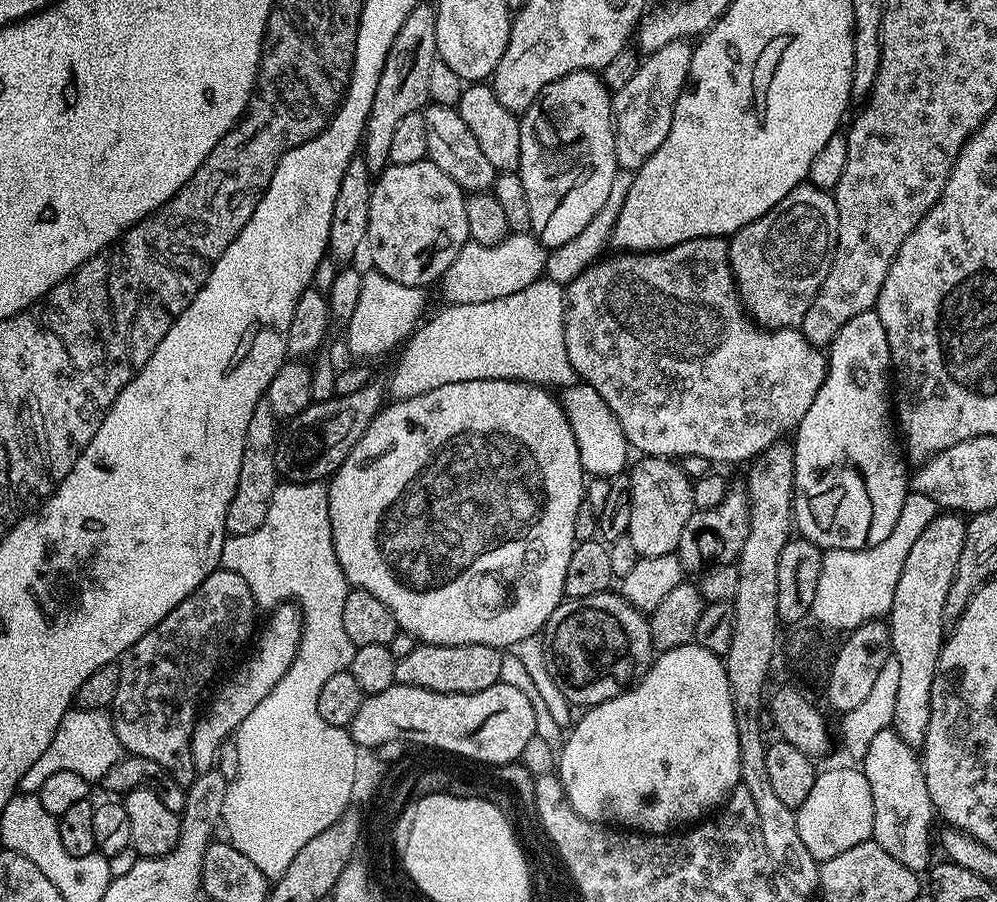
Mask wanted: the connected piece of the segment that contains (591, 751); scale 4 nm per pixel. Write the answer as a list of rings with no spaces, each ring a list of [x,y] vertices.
[[[693,642],[686,646],[678,646],[674,650],[659,653],[653,659],[648,671],[635,684],[606,702],[591,705],[585,712],[588,713],[581,720],[579,717],[572,724],[564,741],[564,747],[559,749],[558,775],[560,785],[564,787],[564,793],[572,809],[592,824],[623,826],[625,829],[635,830],[641,834],[668,834],[715,813],[740,784],[738,726],[734,726],[734,706],[732,705],[730,682],[724,669],[724,661],[698,643]]]

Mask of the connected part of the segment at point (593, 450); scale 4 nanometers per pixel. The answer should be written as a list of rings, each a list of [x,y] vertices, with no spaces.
[[[577,382],[565,387],[559,393],[558,399],[570,422],[570,430],[574,430],[574,438],[578,442],[580,461],[585,473],[589,477],[605,478],[615,478],[621,475],[630,464],[630,459],[628,460],[630,445],[626,434],[622,434],[622,426],[618,418],[610,410],[610,406],[606,406],[602,394],[598,394],[594,386]]]

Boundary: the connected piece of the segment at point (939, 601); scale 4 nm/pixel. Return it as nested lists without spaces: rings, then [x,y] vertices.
[[[939,514],[922,531],[905,565],[898,577],[897,589],[894,590],[893,606],[886,615],[890,656],[898,666],[898,694],[894,697],[894,718],[890,727],[902,739],[917,750],[923,749],[926,730],[930,726],[930,686],[934,682],[934,670],[938,666],[940,647],[946,639],[946,621],[944,610],[946,594],[950,594],[950,582],[954,582],[954,570],[958,570],[958,558],[962,554],[962,546],[968,529],[965,517],[960,514]]]

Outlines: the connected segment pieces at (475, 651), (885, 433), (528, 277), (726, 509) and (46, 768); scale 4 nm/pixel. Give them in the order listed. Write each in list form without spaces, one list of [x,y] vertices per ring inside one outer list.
[[[417,643],[414,650],[397,659],[394,678],[397,684],[409,684],[429,688],[435,692],[457,692],[470,694],[486,690],[500,683],[502,674],[502,652],[499,648],[481,644],[426,644]]]
[[[873,310],[850,318],[850,322],[846,322],[832,343],[827,345],[826,359],[828,373],[824,376],[818,394],[814,394],[810,410],[806,410],[802,422],[794,429],[796,457],[792,518],[795,531],[822,550],[841,548],[862,551],[890,537],[898,514],[901,513],[903,500],[910,491],[910,472],[904,469],[906,456],[898,443],[894,416],[890,411],[892,355],[886,330],[878,314]]]
[[[513,233],[508,240],[509,258],[498,258],[497,249],[468,241],[459,251],[458,258],[444,272],[440,287],[447,303],[462,304],[488,302],[504,298],[522,290],[530,282],[543,275],[543,266],[547,260],[547,249],[541,247],[531,233]]]
[[[729,494],[713,508],[693,511],[690,522],[682,526],[682,538],[678,538],[676,556],[682,562],[685,573],[703,574],[723,564],[736,564],[748,533],[748,502],[743,495]]]
[[[71,708],[59,722],[45,753],[23,774],[18,788],[21,792],[39,793],[43,782],[46,782],[51,774],[63,770],[73,771],[89,782],[96,782],[103,779],[110,766],[123,759],[123,756],[124,751],[114,732],[112,717],[105,709],[96,711]]]

